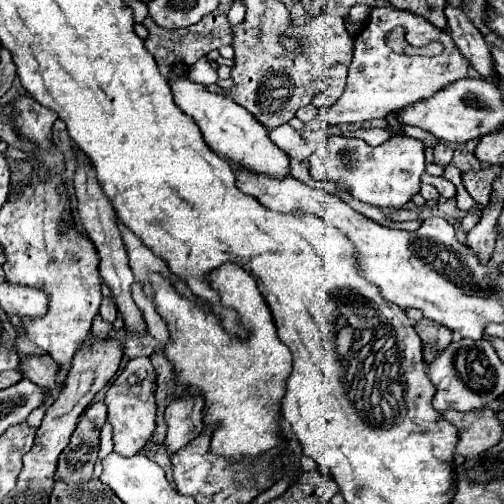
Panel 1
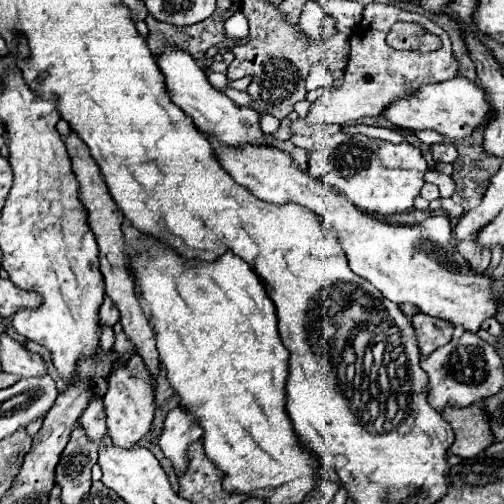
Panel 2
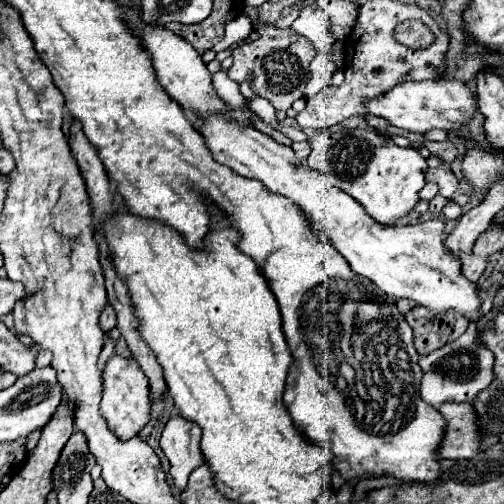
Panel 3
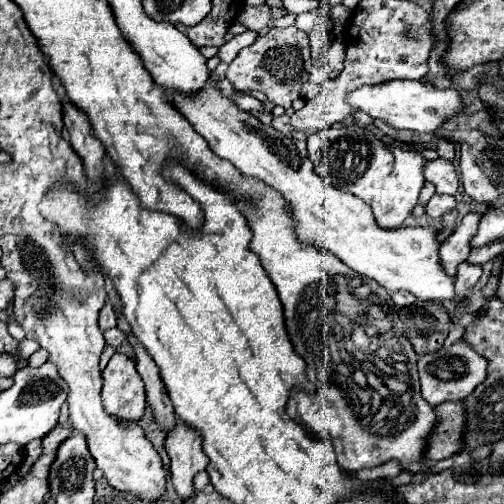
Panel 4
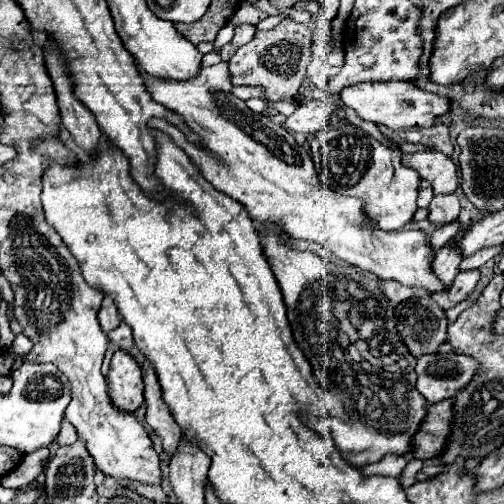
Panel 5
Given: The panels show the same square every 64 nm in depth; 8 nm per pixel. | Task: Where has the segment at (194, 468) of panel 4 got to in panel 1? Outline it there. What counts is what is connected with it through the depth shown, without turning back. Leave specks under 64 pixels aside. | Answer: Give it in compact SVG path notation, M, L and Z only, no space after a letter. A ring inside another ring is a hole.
M182 394L168 404L166 408L168 454L174 454L202 432L204 428L202 408L204 408L204 398L192 394Z

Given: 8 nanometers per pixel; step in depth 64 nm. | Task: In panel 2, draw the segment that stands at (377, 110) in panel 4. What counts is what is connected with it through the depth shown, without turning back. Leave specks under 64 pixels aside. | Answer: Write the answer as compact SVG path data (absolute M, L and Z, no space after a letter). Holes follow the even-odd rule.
M458 76L452 80L446 80L442 84L428 84L424 88L420 88L418 94L414 94L412 98L402 98L396 100L388 110L384 110L384 116L400 128L406 130L434 130L446 138L454 140L462 140L474 134L476 128L486 126L492 120L492 106L486 100L486 92L484 88L480 88L476 82Z

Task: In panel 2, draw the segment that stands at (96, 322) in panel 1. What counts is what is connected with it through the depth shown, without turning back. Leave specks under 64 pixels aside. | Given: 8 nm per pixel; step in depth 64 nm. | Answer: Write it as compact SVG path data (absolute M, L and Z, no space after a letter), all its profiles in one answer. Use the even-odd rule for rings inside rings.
M100 326L102 333L100 336L100 348L102 352L106 353L113 349L115 342L115 335L112 327Z

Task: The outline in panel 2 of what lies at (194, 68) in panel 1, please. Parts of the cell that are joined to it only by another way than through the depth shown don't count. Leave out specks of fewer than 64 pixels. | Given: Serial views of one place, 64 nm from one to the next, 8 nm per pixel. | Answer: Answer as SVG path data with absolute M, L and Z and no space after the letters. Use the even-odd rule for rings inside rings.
M200 62L200 68L204 68L204 74L208 76L208 82L210 82L214 88L218 88L218 90L228 88L228 78L226 78L224 74L212 72L212 70L210 70L210 66L208 66L208 64L204 64L204 62Z

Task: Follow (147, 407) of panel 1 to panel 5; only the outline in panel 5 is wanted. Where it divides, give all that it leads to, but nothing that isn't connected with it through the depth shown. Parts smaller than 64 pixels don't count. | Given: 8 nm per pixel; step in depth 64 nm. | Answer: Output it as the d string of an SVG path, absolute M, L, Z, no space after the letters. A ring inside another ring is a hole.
M116 350L106 374L108 396L112 404L128 414L134 414L144 404L144 384L142 372L136 360L124 352Z

